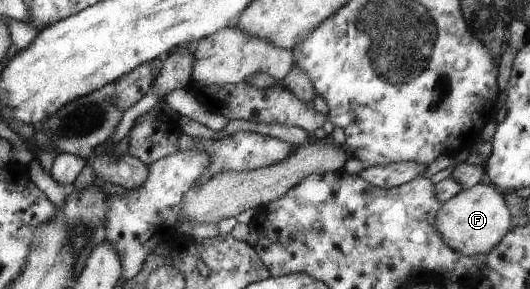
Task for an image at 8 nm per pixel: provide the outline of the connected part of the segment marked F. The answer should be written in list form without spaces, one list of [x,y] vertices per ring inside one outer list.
[[[479,182],[443,203],[438,209],[435,225],[451,249],[466,256],[487,255],[512,228],[511,210],[493,184]]]

